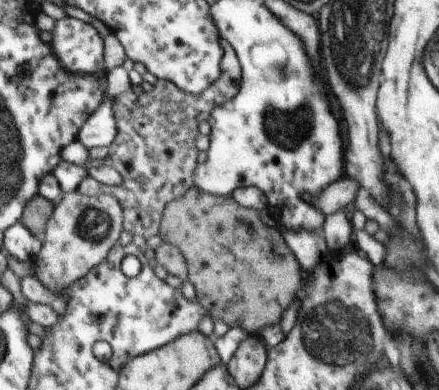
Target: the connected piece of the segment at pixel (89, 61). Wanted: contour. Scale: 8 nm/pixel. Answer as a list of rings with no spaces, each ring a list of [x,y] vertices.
[[[66,16],[45,39],[64,71],[106,77],[103,39],[92,24]]]

